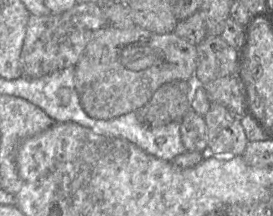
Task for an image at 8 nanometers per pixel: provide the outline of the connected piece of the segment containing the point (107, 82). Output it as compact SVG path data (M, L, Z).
M139 26L101 28L75 65L75 88L84 111L94 119L114 119L143 107L165 83L193 81L196 46L175 33L157 34Z

